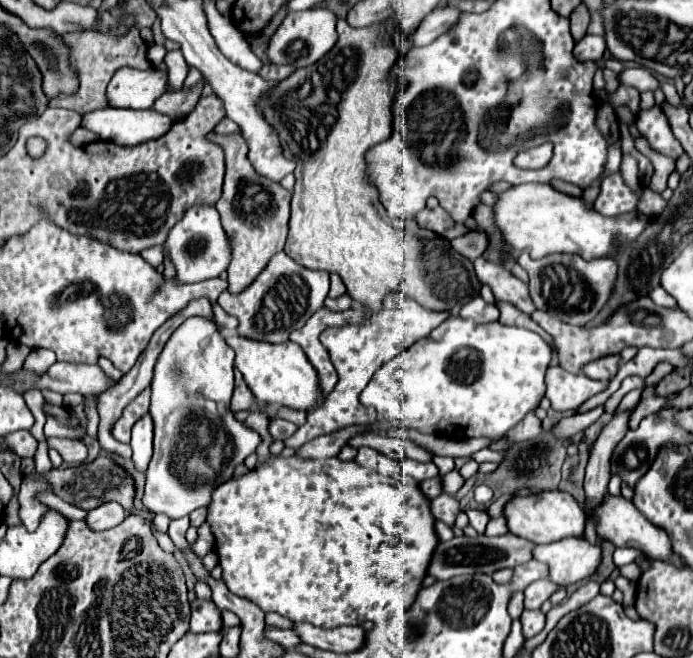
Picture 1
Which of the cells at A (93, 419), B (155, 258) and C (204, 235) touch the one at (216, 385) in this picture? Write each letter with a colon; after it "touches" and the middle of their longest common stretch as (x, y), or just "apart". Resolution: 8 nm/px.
A: apart
B: apart
C: apart

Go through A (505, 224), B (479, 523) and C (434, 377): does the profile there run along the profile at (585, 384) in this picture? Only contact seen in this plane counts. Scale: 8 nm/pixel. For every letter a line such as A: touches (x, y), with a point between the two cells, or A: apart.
A: apart
B: apart
C: touches (544, 379)

